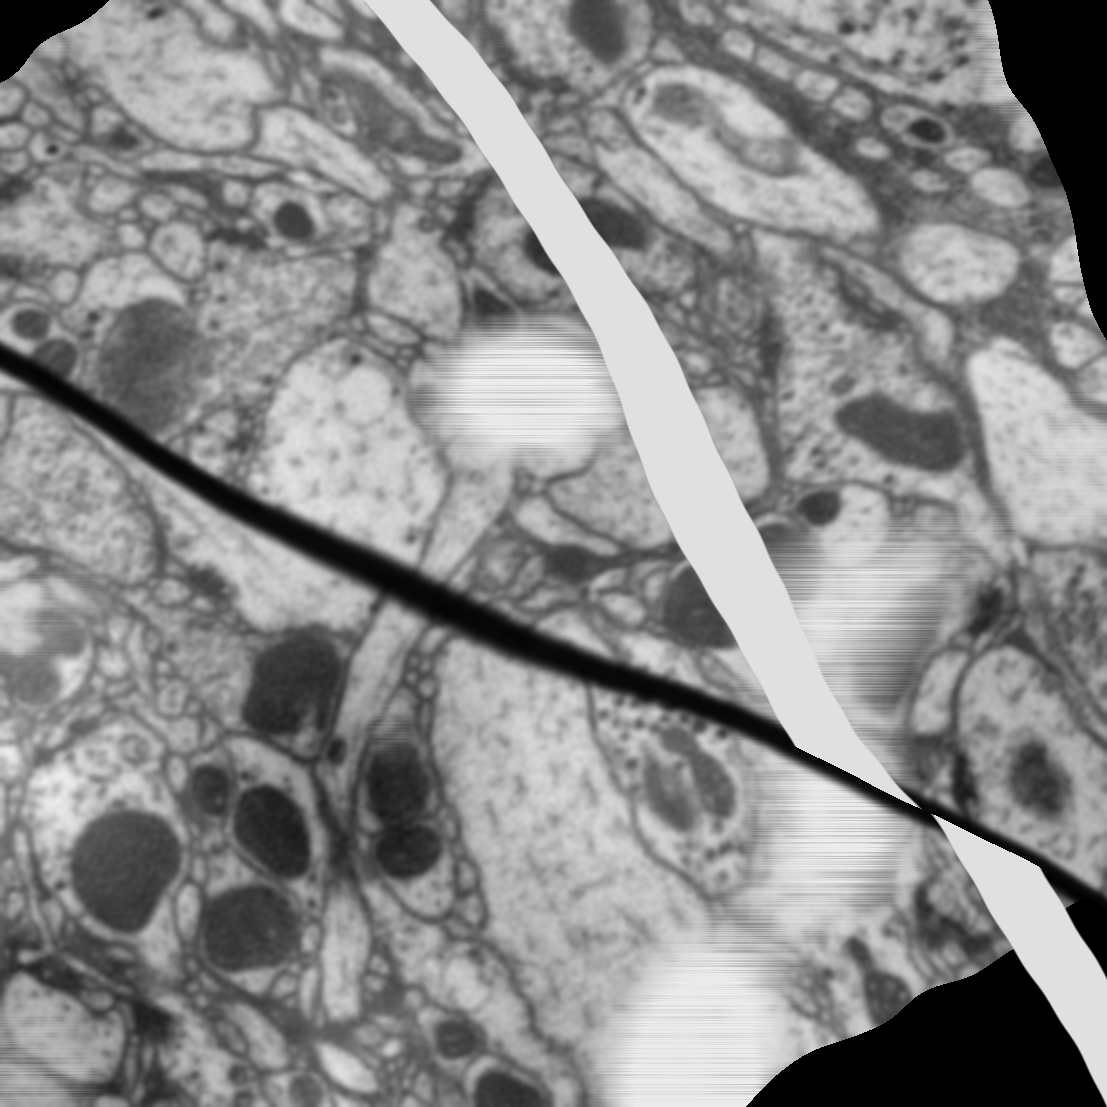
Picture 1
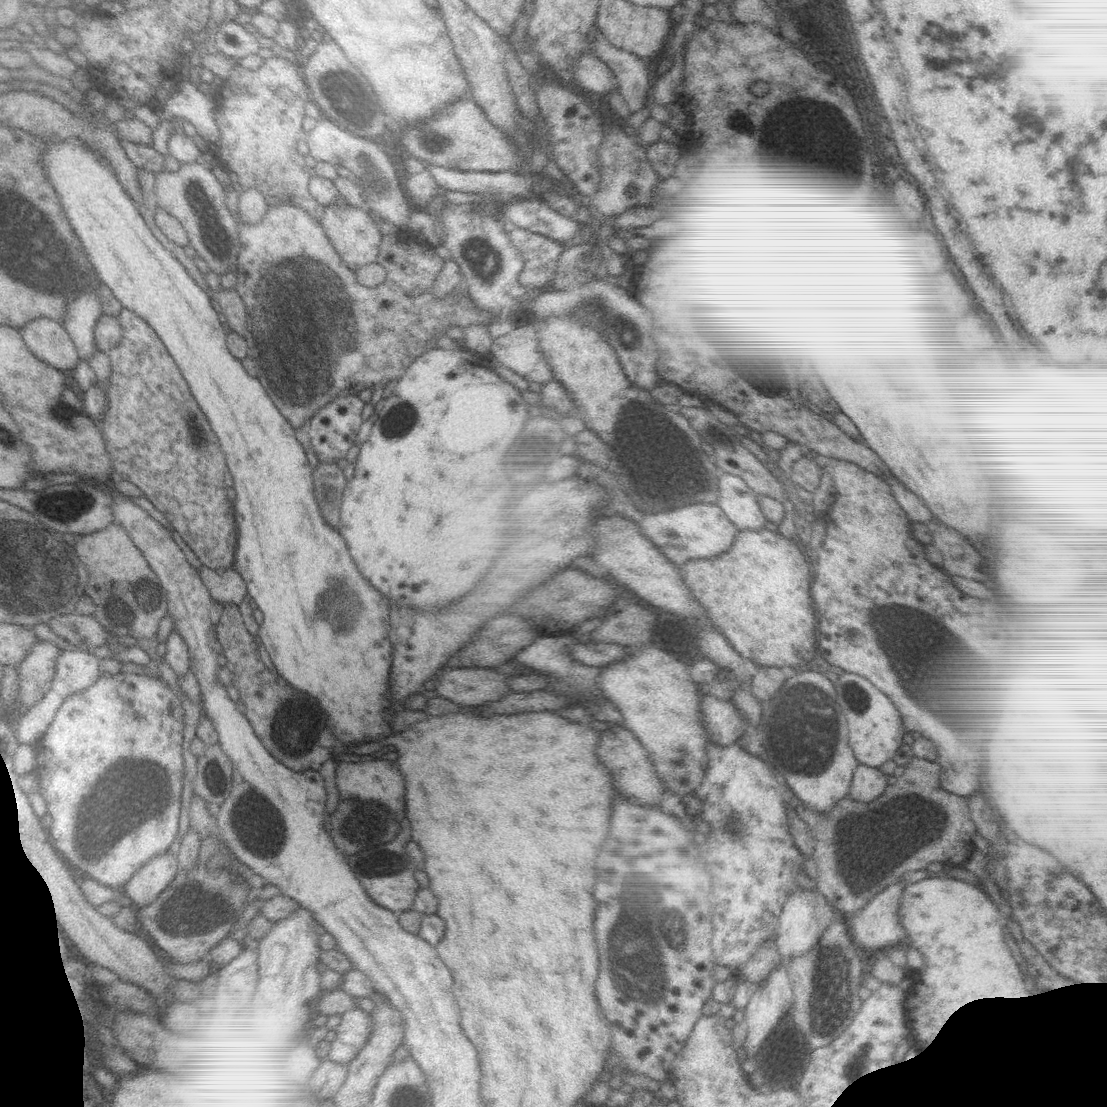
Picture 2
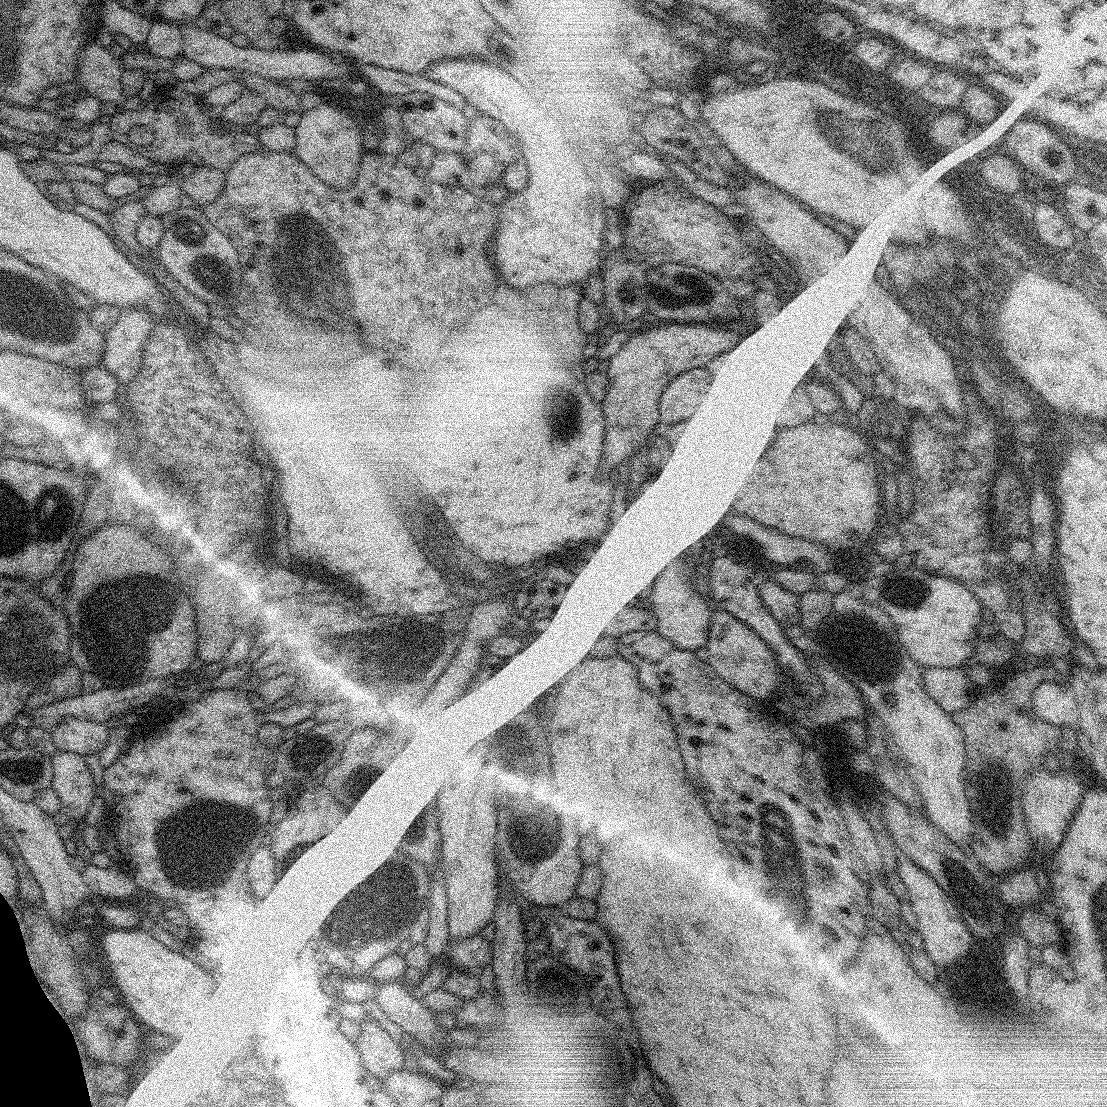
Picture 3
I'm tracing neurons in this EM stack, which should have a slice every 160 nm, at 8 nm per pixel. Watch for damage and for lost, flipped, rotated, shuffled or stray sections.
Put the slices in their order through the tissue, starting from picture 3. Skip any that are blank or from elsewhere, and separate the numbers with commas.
3, 1, 2

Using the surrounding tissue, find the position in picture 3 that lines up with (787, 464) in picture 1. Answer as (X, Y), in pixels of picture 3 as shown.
(895, 541)

